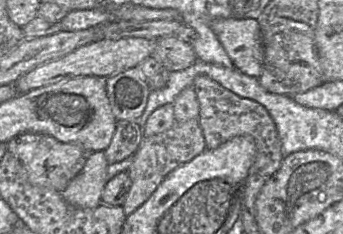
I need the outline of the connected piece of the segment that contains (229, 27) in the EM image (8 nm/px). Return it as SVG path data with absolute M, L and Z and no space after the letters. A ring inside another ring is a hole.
M216 18L211 22L211 29L234 66L259 79L263 70L264 45L258 21L254 18Z

